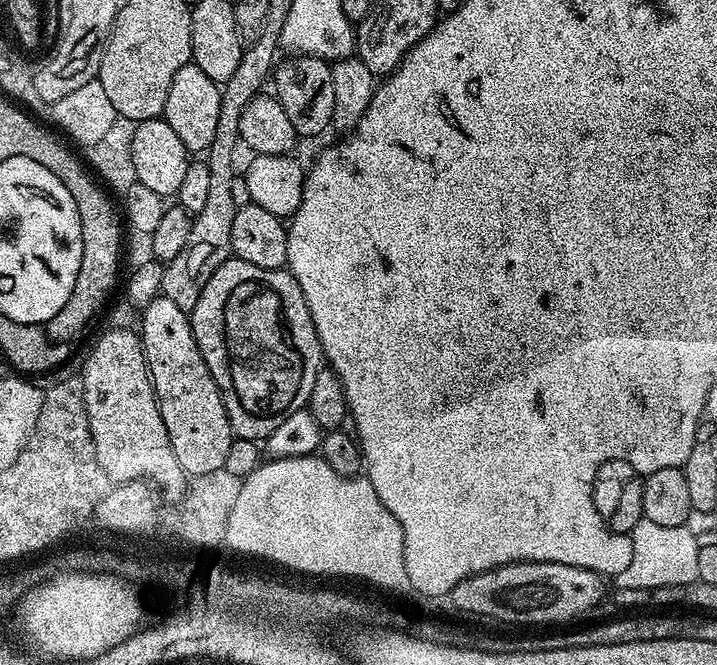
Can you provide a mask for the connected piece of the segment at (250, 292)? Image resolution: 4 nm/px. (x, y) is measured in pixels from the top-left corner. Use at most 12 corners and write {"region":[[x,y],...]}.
{"region":[[229,258],[194,342],[233,437],[307,405],[322,353],[284,268]]}

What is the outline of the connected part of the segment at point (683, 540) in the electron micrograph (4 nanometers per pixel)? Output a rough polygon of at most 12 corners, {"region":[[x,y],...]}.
{"region":[[642,519],[630,533],[630,588],[698,577],[696,536]]}

